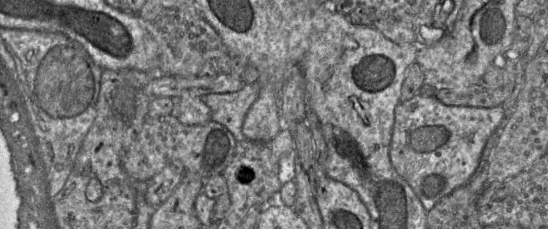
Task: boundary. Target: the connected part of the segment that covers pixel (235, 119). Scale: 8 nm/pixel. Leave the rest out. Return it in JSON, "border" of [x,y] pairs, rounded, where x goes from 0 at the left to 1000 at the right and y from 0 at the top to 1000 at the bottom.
{"border":[[[469,354],[445,367],[431,402],[381,406],[369,419],[369,432],[385,476],[385,524],[409,546],[436,620],[449,607],[442,572],[445,520],[473,402],[474,371]]]}

